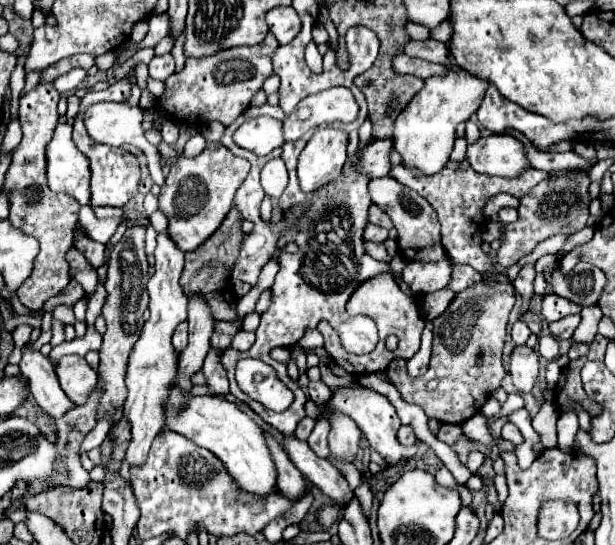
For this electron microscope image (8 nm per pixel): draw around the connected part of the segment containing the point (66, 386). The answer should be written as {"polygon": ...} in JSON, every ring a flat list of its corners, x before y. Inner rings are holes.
{"polygon":[[75,355,61,357,61,361,55,363,55,373,61,389,75,405,85,403,85,397,93,391,99,379,97,371,91,369,83,357]]}

